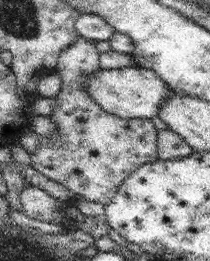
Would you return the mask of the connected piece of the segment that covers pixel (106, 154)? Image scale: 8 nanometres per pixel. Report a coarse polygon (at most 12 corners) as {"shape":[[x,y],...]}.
{"shape":[[79,34],[63,53],[60,133],[33,166],[93,202],[158,160],[151,119],[105,110],[85,86],[103,69]]}

